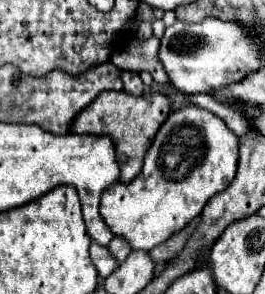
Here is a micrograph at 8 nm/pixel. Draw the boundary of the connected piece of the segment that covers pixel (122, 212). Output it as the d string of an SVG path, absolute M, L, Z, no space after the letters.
M187 106L171 112L153 140L141 174L129 182L117 182L101 196L101 214L113 234L127 238L135 250L151 250L171 234L183 230L203 206L225 190L239 166L239 138L209 110Z

